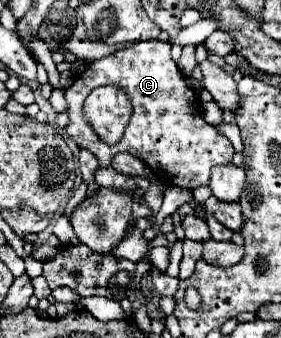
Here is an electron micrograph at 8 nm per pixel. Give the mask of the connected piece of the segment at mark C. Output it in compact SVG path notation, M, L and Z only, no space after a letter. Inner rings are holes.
M149 40L133 44L129 48L117 50L111 56L91 62L83 74L75 76L73 86L65 90L65 98L69 104L71 124L63 128L63 132L79 146L91 150L99 158L101 166L109 166L115 154L129 152L141 158L163 184L193 190L197 186L209 184L209 172L213 166L229 164L233 158L235 150L231 142L221 136L215 126L203 120L199 100L195 92L185 86L185 78L175 66L175 60L171 58L171 44L167 42ZM101 84L123 86L135 106L135 114L115 146L105 146L105 142L99 140L82 111L87 94Z

